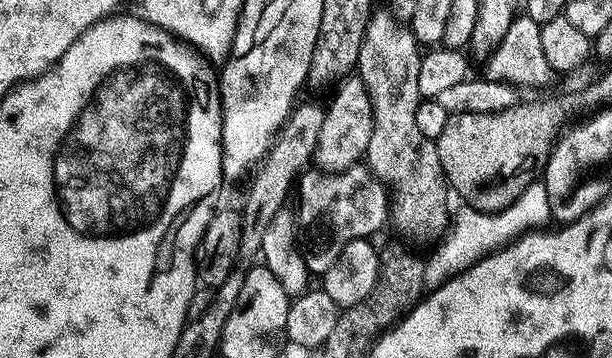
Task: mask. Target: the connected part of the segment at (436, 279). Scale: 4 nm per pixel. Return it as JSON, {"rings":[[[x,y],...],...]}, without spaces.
{"rings":[[[542,182],[526,186],[526,190],[518,194],[516,201],[500,212],[480,212],[477,208],[467,206],[461,209],[457,216],[455,213],[454,221],[439,245],[441,248],[432,257],[424,260],[425,289],[441,288],[447,280],[453,280],[455,276],[477,264],[482,257],[505,248],[521,236],[543,229],[547,225],[544,223],[552,220],[550,194],[546,194],[546,186]]]}

